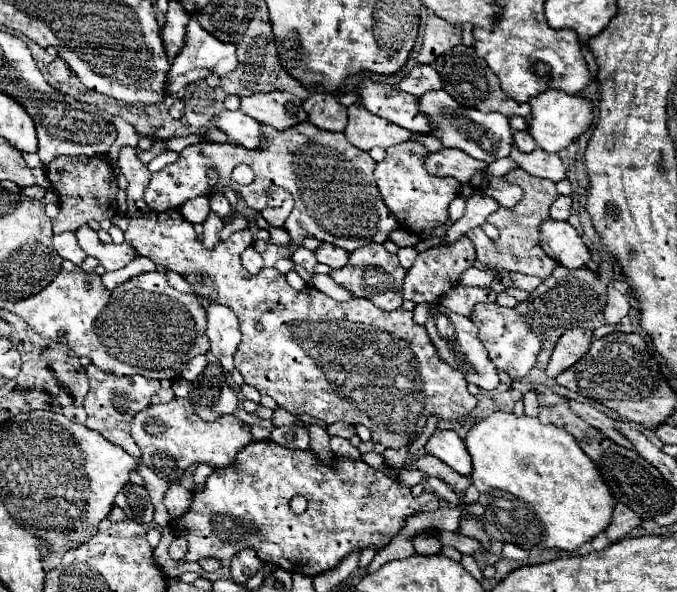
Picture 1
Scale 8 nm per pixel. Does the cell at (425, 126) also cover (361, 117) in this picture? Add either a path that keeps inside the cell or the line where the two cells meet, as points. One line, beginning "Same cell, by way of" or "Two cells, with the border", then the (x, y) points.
Two cells, with the border (360, 103), (369, 112), (381, 116), (385, 120), (390, 120), (393, 124), (398, 124), (413, 134)

